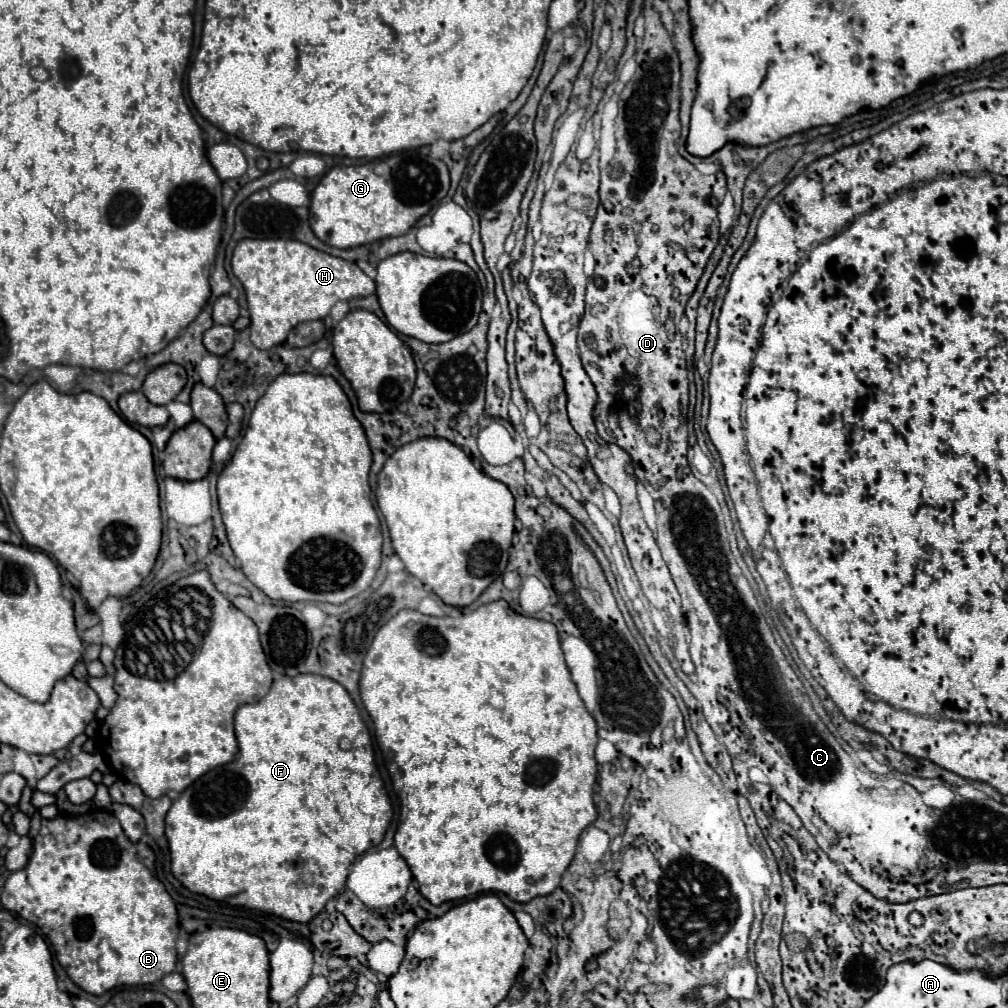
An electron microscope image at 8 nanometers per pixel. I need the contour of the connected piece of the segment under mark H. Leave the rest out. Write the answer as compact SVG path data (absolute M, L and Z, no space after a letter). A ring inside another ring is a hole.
M244 238L232 254L232 272L242 282L250 308L250 338L260 350L284 344L288 332L304 320L322 320L340 300L370 296L376 290L354 262L320 252L298 240Z

